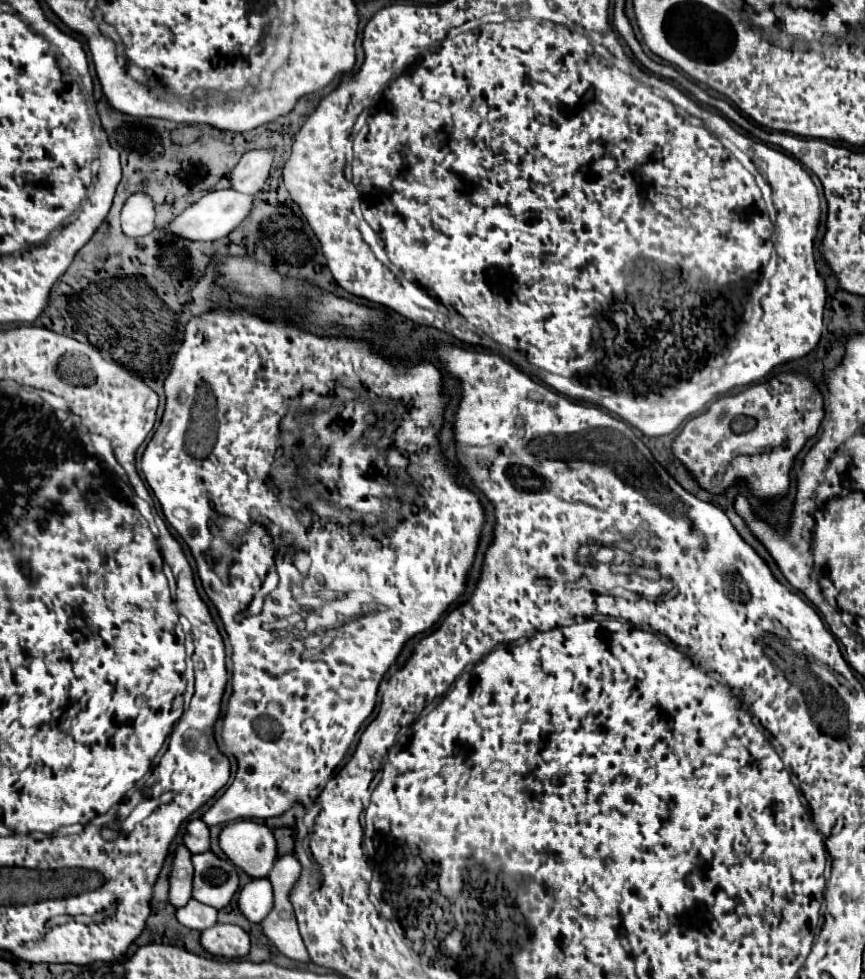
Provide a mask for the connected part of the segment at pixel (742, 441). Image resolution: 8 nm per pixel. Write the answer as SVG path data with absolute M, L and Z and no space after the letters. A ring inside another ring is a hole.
M781 373L737 395L719 397L705 413L685 423L673 441L673 453L709 493L723 493L737 479L745 479L755 495L779 497L787 493L793 457L817 433L821 419L823 399L815 385L805 375ZM739 415L751 415L757 425L751 431L733 433L731 421Z

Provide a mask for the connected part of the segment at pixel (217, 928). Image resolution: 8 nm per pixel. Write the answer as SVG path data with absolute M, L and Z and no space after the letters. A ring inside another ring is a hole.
M217 923L201 933L201 945L215 957L241 959L249 953L249 935L237 925Z

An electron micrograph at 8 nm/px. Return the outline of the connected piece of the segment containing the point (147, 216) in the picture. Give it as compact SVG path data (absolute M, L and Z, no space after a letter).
M145 191L129 195L121 209L121 229L127 237L143 237L155 229L155 203Z

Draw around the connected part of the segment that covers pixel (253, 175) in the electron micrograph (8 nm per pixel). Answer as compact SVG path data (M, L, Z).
M251 149L231 171L231 187L255 195L267 181L275 161L275 149Z

